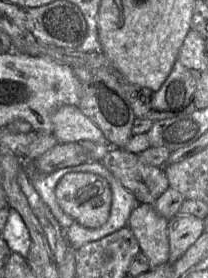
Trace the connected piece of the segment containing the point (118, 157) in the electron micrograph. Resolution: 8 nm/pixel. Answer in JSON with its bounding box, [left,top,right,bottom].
[101,149,170,204]

